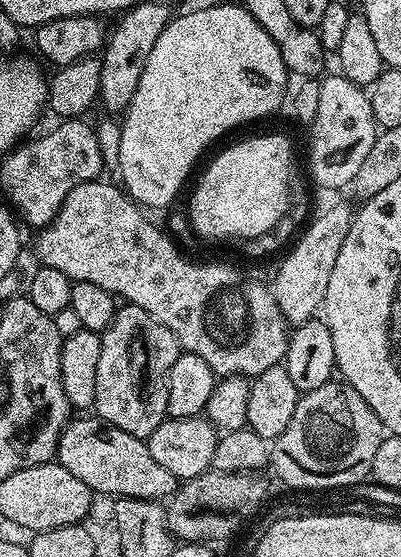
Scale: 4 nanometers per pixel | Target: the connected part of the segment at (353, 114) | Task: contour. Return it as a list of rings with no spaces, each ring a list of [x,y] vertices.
[[[333,74],[327,80],[320,83],[320,106],[316,106],[316,118],[309,125],[310,132],[310,176],[322,188],[342,188],[353,185],[356,178],[356,170],[368,158],[368,150],[372,150],[374,139],[380,131],[374,122],[372,106],[367,89],[363,85],[352,82],[341,74]]]

